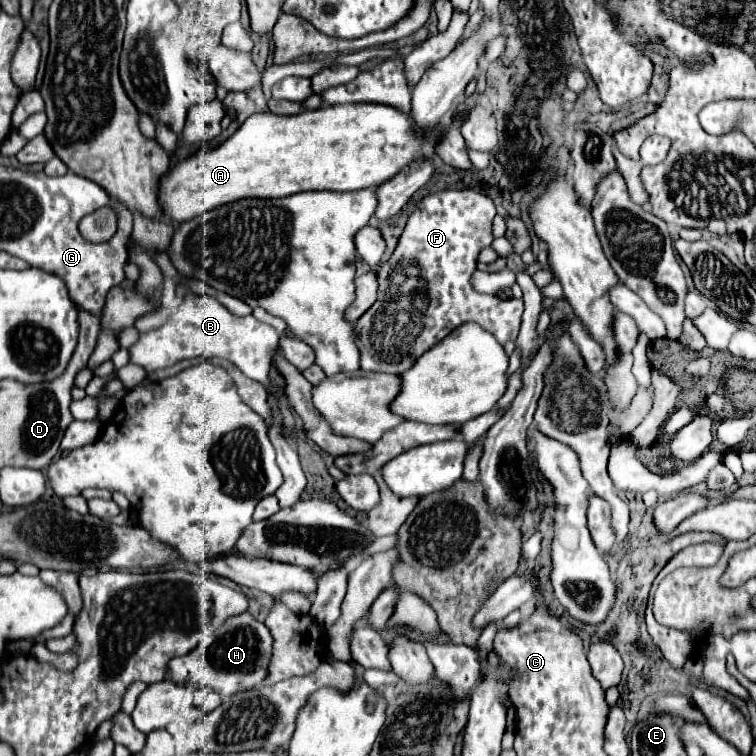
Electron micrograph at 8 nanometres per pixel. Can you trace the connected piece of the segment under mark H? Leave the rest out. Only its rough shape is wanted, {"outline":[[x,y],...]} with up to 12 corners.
{"outline":[[250,612],[230,616],[170,678],[232,696],[268,676],[274,638]]}

